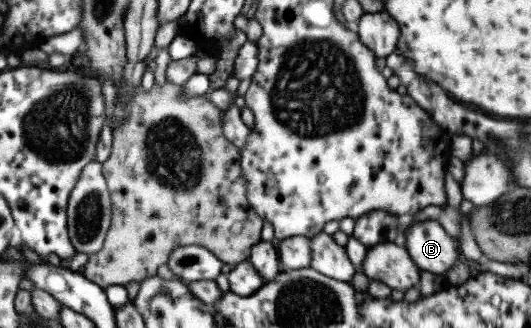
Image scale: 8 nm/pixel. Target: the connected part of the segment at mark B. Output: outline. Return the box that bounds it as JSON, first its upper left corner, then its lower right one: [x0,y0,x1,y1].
[403,220,458,275]

